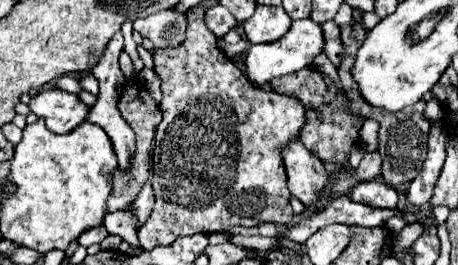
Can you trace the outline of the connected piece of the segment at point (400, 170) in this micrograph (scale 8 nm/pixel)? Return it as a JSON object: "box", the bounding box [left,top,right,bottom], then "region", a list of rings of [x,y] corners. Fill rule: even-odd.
{"box":[339,22,429,186],"region":[[[353,22],[353,24],[347,24],[341,28],[341,38],[343,38],[343,44],[345,44],[345,56],[341,60],[341,68],[339,68],[339,78],[341,78],[341,84],[343,84],[343,90],[347,92],[347,96],[351,98],[351,108],[353,108],[353,114],[359,114],[363,118],[375,118],[379,120],[381,128],[379,128],[379,150],[381,150],[381,158],[383,158],[383,180],[391,186],[399,186],[399,184],[405,184],[405,182],[411,182],[417,172],[421,170],[421,164],[425,162],[425,156],[427,156],[427,136],[429,136],[429,122],[427,118],[423,116],[425,112],[425,100],[421,98],[417,104],[411,104],[409,108],[403,108],[399,112],[387,112],[383,108],[375,108],[371,106],[359,92],[357,88],[357,82],[353,80],[353,74],[351,74],[351,68],[353,68],[353,62],[355,62],[355,56],[357,56],[357,50],[361,48],[363,40],[365,40],[367,32],[365,28],[359,24],[359,22]]]}

